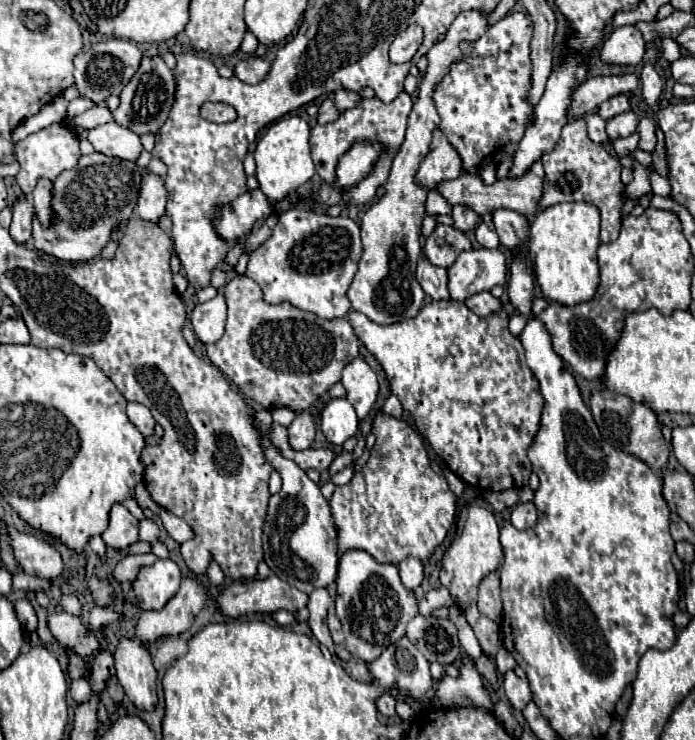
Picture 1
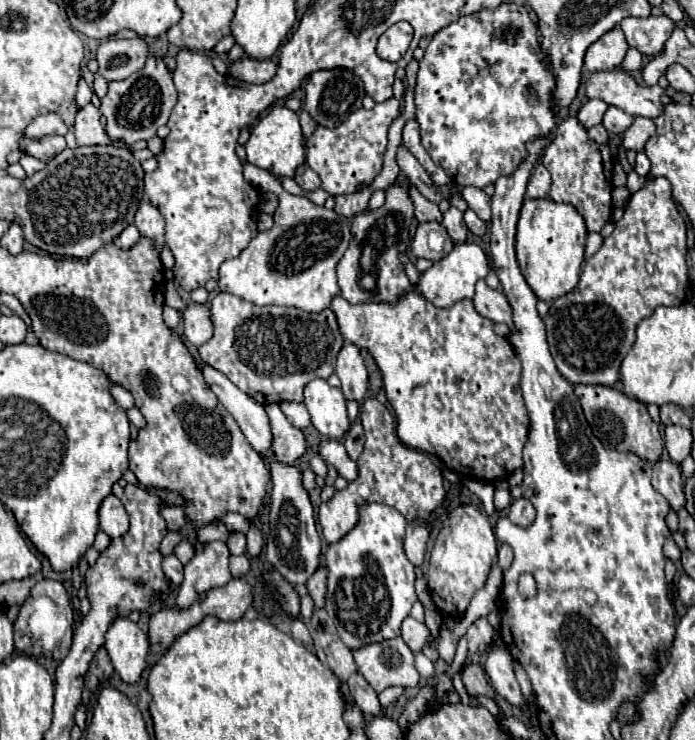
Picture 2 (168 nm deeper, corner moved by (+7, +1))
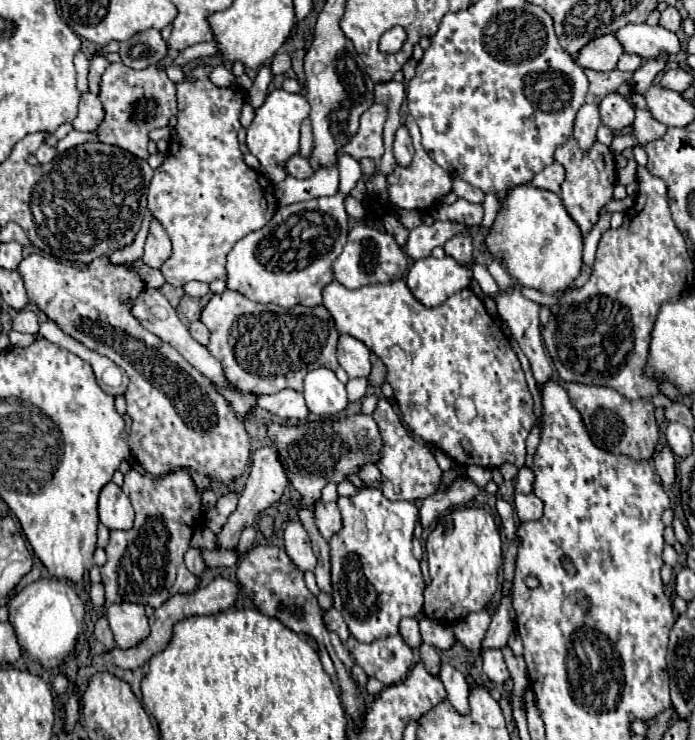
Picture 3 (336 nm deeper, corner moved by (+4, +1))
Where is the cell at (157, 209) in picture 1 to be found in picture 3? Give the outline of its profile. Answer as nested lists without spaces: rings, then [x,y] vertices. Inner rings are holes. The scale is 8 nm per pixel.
[[[152,220],[142,260],[152,268],[162,268],[162,264],[170,258],[170,254],[172,254],[172,244],[166,230],[158,220]]]

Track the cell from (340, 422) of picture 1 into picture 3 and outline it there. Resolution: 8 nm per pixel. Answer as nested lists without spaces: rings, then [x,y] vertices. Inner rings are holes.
[[[328,368],[310,370],[304,376],[302,394],[306,398],[308,410],[316,416],[340,414],[348,406],[346,386]]]

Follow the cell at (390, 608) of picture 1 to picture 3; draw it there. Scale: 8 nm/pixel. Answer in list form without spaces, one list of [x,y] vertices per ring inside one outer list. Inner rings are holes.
[[[378,488],[360,490],[356,496],[340,496],[336,504],[342,514],[342,528],[330,538],[334,608],[344,614],[350,634],[360,642],[384,640],[398,632],[398,622],[404,616],[416,616],[422,612],[424,578],[420,562],[412,554],[412,534],[418,520],[418,508],[406,500],[388,500]]]

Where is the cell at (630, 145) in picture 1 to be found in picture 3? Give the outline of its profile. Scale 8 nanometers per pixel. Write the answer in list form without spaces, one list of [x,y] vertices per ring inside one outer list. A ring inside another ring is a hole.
[[[626,166],[626,168],[618,170],[618,184],[628,186],[632,182],[636,182],[636,168],[634,166]]]

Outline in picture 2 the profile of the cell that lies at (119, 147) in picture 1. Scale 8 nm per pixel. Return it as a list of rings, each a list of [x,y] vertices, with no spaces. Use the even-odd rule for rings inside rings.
[[[89,104],[89,106],[85,106],[83,110],[77,112],[73,132],[75,132],[75,138],[77,138],[79,146],[107,146],[107,144],[113,144],[113,146],[127,148],[123,142],[111,140],[107,136],[107,130],[99,122],[99,118],[101,118],[101,114],[93,104]]]

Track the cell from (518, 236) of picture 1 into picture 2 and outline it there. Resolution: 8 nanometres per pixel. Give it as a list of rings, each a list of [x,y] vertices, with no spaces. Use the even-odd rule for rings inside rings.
[[[465,186],[463,188],[463,200],[469,204],[469,208],[483,220],[483,222],[491,222],[491,202],[489,196],[475,186]]]

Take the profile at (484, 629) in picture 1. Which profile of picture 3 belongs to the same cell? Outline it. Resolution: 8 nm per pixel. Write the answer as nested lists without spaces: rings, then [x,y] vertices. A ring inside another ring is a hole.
[[[482,610],[480,614],[468,614],[454,624],[454,636],[464,648],[478,652],[488,626],[490,626],[490,614],[486,610]]]

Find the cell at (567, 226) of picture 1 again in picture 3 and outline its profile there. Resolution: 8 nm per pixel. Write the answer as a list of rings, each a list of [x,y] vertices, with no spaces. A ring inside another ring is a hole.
[[[532,184],[516,186],[504,196],[504,200],[500,202],[496,220],[488,230],[486,246],[488,246],[490,254],[508,270],[508,274],[520,286],[530,286],[542,294],[554,294],[554,292],[564,290],[566,286],[570,286],[576,280],[576,276],[580,274],[580,268],[582,268],[582,234],[580,234],[580,228],[568,216],[558,194],[544,190],[544,188],[536,188]]]

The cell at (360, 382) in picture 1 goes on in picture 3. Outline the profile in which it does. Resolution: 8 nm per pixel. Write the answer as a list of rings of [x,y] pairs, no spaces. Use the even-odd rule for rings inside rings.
[[[344,334],[338,340],[338,362],[350,378],[370,374],[370,350],[364,342]]]

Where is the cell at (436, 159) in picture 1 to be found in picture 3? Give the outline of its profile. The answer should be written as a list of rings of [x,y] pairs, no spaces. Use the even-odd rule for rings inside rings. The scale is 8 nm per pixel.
[[[406,116],[406,122],[404,122],[404,124],[406,124],[408,130],[410,130],[410,136],[412,136],[412,142],[414,142],[416,152],[414,152],[414,158],[412,158],[410,166],[400,166],[400,164],[398,164],[398,166],[394,168],[394,172],[390,172],[390,174],[386,176],[388,200],[390,200],[394,206],[402,208],[402,210],[418,210],[418,212],[422,212],[422,214],[428,214],[428,212],[432,212],[432,210],[442,202],[442,198],[452,190],[452,180],[450,180],[450,174],[448,174],[444,168],[440,168],[440,166],[428,156],[428,152],[422,148],[422,144],[420,144],[420,130],[418,130],[416,120],[414,120],[412,116]]]

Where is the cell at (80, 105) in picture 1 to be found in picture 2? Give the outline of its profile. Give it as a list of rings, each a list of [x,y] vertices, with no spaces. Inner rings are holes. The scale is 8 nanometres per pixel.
[[[81,86],[81,88],[77,90],[77,96],[75,96],[75,106],[77,106],[77,110],[85,108],[85,106],[91,102],[91,96],[93,96],[91,88],[87,88],[87,86]]]

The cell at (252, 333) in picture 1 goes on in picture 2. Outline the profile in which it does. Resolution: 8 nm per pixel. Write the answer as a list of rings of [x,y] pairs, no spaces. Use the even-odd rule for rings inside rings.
[[[219,292],[211,298],[211,320],[215,326],[215,334],[199,348],[201,360],[225,374],[239,390],[243,390],[263,406],[273,402],[303,402],[303,390],[311,380],[327,380],[333,374],[335,358],[345,342],[339,332],[337,318],[329,308],[321,314],[309,314],[277,304],[255,306],[235,294]]]

